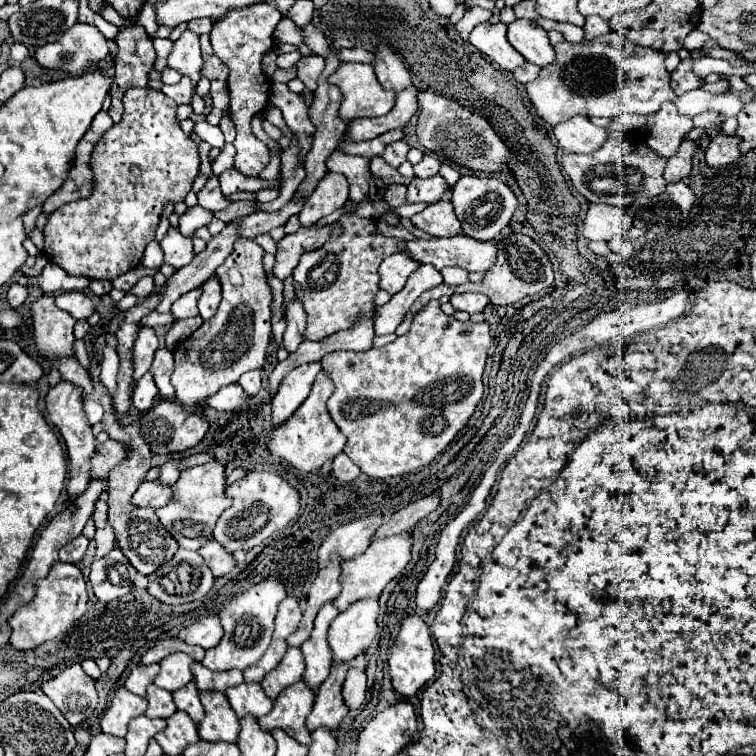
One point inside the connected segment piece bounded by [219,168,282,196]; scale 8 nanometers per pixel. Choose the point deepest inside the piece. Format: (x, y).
(232, 181)

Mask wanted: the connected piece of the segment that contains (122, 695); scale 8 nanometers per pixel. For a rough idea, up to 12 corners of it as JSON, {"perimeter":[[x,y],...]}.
{"perimeter":[[123,686],[101,716],[101,730],[123,738],[147,700]]}

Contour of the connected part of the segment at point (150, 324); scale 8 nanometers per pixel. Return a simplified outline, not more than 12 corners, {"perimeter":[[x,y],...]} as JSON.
{"perimeter":[[151,312],[143,318],[141,328],[157,328],[177,322],[171,312]]}

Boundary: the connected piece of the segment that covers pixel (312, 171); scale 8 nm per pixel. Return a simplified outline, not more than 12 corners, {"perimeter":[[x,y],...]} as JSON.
{"perimeter":[[327,58],[309,115],[315,124],[305,154],[305,200],[327,172],[325,160],[347,126],[339,118],[339,88],[327,84],[341,62]]}

